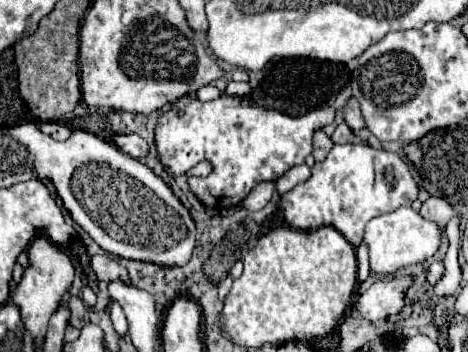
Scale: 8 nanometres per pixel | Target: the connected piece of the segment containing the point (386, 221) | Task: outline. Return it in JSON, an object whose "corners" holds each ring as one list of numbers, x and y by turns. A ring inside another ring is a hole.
{"corners":[[400,206,394,212,372,218,366,224,364,232,364,242,368,244,370,250,370,272,378,276,388,276,400,268,422,264,424,260,436,254,436,250,442,244,442,238,444,238,444,228,432,220,424,220,420,212,412,210,410,206]]}

